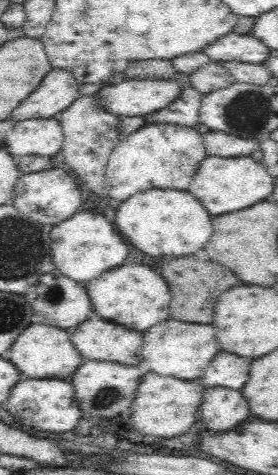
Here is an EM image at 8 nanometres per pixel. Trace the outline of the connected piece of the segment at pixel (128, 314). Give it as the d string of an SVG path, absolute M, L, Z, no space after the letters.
M141 264L119 266L115 270L101 274L99 278L87 282L87 292L89 292L95 312L103 320L109 320L109 322L127 329L135 329L143 333L151 326L169 318L171 292L169 292L165 280Z

